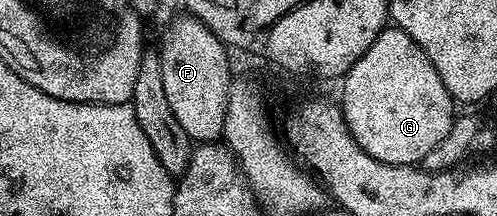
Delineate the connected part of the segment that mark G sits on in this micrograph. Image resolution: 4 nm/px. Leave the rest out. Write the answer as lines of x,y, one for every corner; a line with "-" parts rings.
396,25
386,26
379,33
377,40
351,65
349,72
343,76
341,87
341,99
339,106
349,126
349,131
355,137
355,141
371,157
375,157
384,163
390,163
396,167
407,167
420,164
443,141
443,137
449,135
449,130
455,118
455,101
447,93
447,85
443,85
443,77
435,73
435,65
419,49
407,33
403,33

